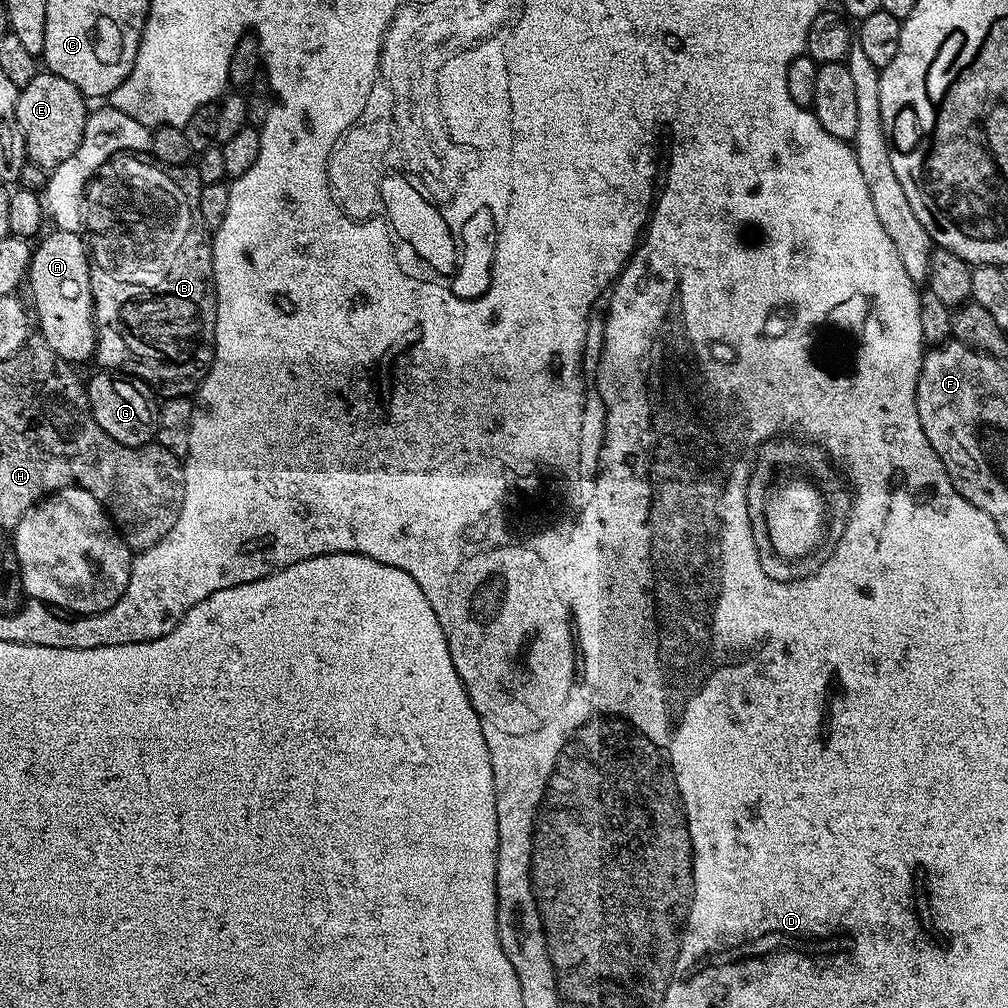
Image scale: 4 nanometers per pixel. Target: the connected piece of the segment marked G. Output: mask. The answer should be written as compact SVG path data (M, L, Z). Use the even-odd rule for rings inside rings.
M100 370L97 373L92 381L87 381L86 387L90 410L98 426L102 426L102 430L106 430L110 438L131 448L153 443L156 423L160 420L157 393L147 382L131 374L121 374L116 370Z

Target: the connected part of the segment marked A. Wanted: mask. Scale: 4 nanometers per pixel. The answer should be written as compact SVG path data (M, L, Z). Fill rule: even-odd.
M61 232L41 235L32 250L32 261L28 263L27 287L32 287L34 320L40 323L39 335L62 359L69 362L93 359L96 351L96 317L92 314L92 287L88 265L88 245L80 232Z

